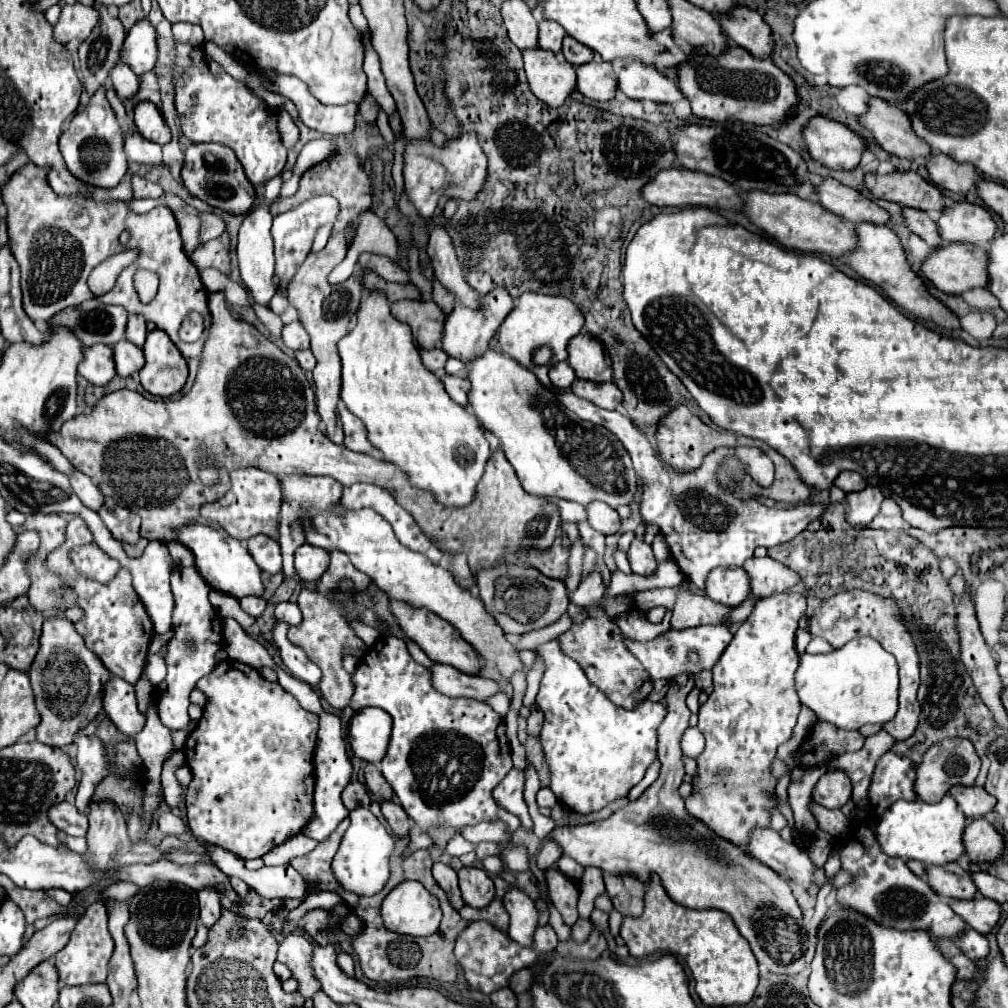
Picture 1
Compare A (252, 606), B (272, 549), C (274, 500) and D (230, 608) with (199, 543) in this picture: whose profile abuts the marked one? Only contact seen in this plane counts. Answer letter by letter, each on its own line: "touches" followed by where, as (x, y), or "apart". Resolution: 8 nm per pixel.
A: touches (251, 595)
B: touches (254, 559)
C: touches (223, 531)
D: touches (225, 593)

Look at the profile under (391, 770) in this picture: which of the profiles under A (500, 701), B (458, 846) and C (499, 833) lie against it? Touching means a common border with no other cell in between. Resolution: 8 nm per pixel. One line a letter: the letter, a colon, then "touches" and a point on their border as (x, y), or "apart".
A: touches (494, 710)
B: touches (448, 841)
C: touches (487, 821)

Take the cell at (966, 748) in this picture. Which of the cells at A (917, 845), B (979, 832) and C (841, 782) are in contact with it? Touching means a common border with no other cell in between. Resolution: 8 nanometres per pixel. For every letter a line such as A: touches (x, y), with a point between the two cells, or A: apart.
A: touches (935, 802)
B: apart
C: apart

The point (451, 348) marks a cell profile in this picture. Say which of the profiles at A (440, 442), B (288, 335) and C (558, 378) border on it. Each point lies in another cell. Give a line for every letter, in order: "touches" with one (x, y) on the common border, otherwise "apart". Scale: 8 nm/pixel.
A: apart
B: apart
C: apart

